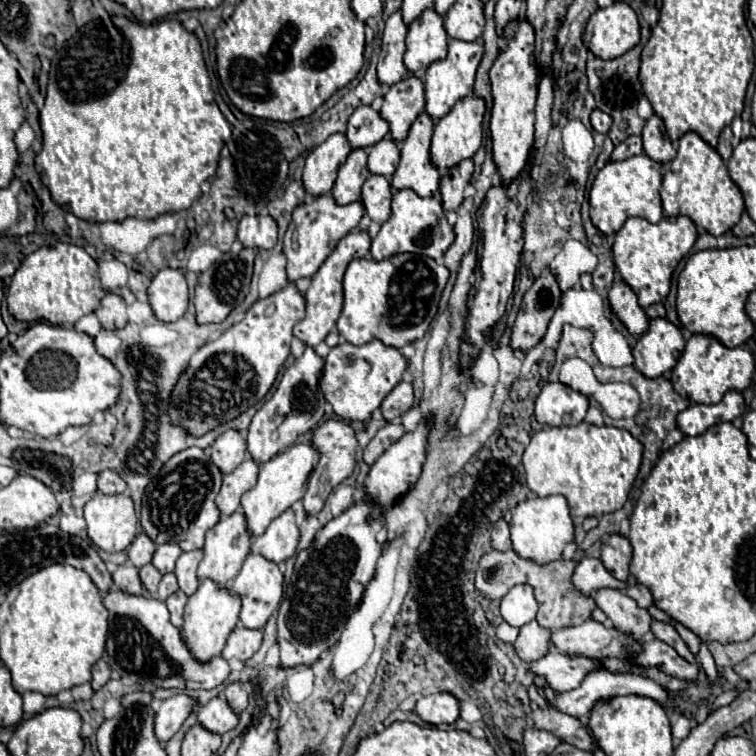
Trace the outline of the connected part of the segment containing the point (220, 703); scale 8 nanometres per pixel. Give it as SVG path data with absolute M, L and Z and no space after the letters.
M223 697L211 699L207 705L203 705L199 709L197 715L199 715L201 727L211 733L217 733L217 735L223 735L223 733L235 729L237 721L239 721Z

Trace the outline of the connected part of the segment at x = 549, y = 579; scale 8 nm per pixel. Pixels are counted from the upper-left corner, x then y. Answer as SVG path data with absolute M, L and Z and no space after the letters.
M513 549L501 553L501 551L491 551L481 557L477 573L475 573L475 587L481 591L483 597L487 599L501 599L507 595L507 591L519 583L527 583L535 591L535 599L539 603L537 611L537 623L549 631L561 629L561 627L571 627L571 625L581 625L583 621L591 619L593 609L597 607L593 603L591 595L583 595L581 591L575 591L571 583L571 575L575 569L575 561L553 561L549 565L537 565L529 559L521 559Z

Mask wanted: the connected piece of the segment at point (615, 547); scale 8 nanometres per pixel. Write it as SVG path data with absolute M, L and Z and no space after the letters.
M611 533L601 545L601 561L605 569L615 575L619 581L627 581L629 563L631 563L631 543L627 537Z

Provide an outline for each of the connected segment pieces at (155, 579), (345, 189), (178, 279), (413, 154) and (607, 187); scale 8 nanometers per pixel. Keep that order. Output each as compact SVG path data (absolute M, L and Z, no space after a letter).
M149 563L149 565L145 565L145 567L139 569L139 577L141 577L143 587L145 587L149 593L155 593L155 591L157 591L157 585L159 585L159 581L161 581L163 575Z
M353 149L339 169L337 181L333 185L333 199L339 205L347 205L361 199L361 185L369 177L367 169L367 153L363 149Z
M161 269L153 277L147 295L155 317L167 323L183 317L189 305L187 281L179 269Z
M421 113L409 129L407 139L401 143L401 161L393 173L393 189L413 189L417 195L439 195L439 171L429 157L429 145L433 135L433 121L427 113Z
M635 155L623 161L609 161L595 177L589 203L591 203L591 221L593 225L605 233L617 233L627 217L643 217L649 223L659 223L663 219L661 207L661 165L649 159L647 155Z

